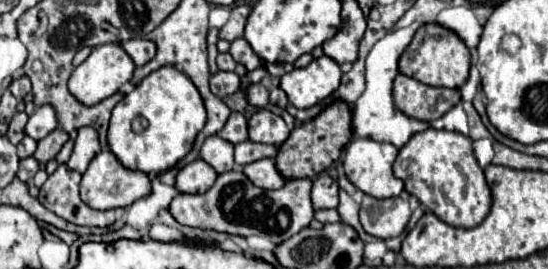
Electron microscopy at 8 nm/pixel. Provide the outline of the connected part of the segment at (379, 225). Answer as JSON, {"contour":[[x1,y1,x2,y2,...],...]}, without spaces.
{"contour":[[364,195,362,207,360,207,360,223,364,231,380,239,398,237,406,229,410,215,412,211,408,207,408,201,400,197,376,199,376,197]]}

